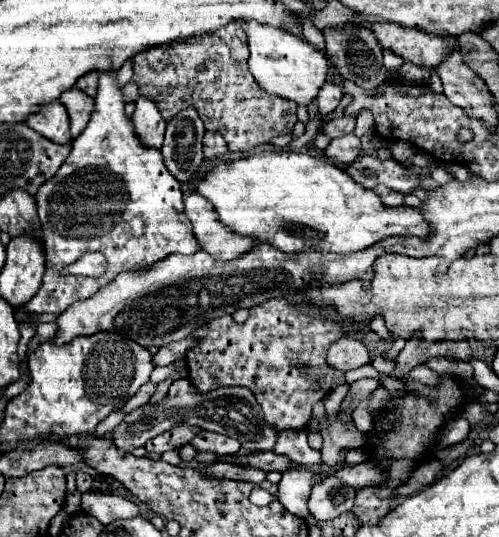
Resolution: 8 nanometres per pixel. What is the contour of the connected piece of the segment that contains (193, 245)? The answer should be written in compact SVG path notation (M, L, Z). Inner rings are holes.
M115 71L99 73L99 91L95 97L95 111L91 115L87 129L77 139L73 139L71 153L65 159L65 163L49 181L41 185L41 189L35 195L37 213L39 213L39 221L43 229L47 271L45 271L39 293L25 305L29 313L63 313L71 303L95 295L101 287L111 283L123 271L151 267L159 263L159 259L165 259L173 253L189 255L189 253L201 251L199 243L195 241L195 235L191 233L191 221L187 221L183 213L181 185L163 165L161 153L157 149L143 147L139 137L133 133L133 123L131 119L125 117L123 91L117 87L115 77L117 77ZM135 219L141 221L139 229L135 229L135 223L133 223ZM87 251L101 251L107 257L107 271L97 279L69 277L71 293L65 293L65 277L61 275L61 269L77 261Z

